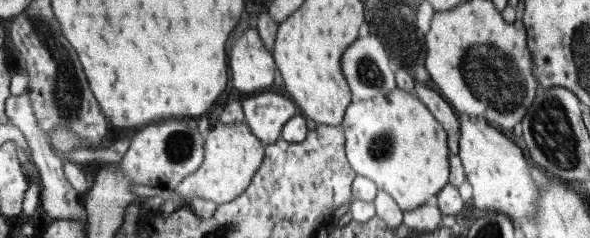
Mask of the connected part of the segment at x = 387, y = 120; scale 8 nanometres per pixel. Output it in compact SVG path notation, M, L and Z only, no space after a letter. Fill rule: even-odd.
M396 86L386 95L357 102L353 100L345 111L341 125L346 138L346 155L352 169L357 175L370 178L379 189L388 192L403 212L424 205L431 196L438 196L439 191L448 183L450 152L447 133L413 92Z

